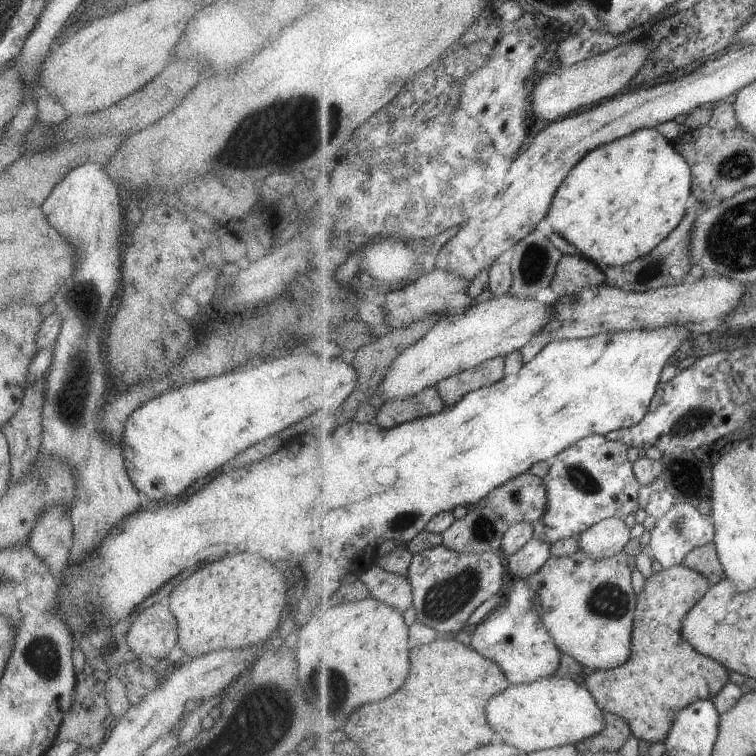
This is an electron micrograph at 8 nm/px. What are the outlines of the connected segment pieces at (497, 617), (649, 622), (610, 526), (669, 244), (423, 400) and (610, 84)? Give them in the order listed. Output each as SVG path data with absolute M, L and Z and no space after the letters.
M526 579L515 581L503 602L490 612L474 630L471 644L487 658L495 659L513 685L532 683L556 674L562 661L562 650L543 622L538 594Z
M683 564L653 573L638 594L631 658L609 670L597 669L586 678L586 687L598 705L607 713L626 718L637 739L651 745L664 742L683 709L701 699L713 700L729 682L729 670L699 654L682 633L687 614L711 587L704 574Z
M609 517L580 533L580 550L589 558L600 561L622 553L631 539L627 523L619 517Z
M697 200L696 204L687 210L686 217L679 223L679 226L671 232L663 242L659 243L649 254L635 259L633 262L623 266L605 266L595 263L606 271L606 284L626 291L633 290L636 293L644 293L651 289L658 289L664 286L680 285L687 281L687 274L691 270L692 260L690 257L690 234L694 227L696 218L705 210L709 204Z
M429 387L414 397L387 400L377 405L377 415L373 424L381 428L395 428L418 417L428 417L440 413L445 408L438 388Z
M628 42L615 47L607 54L583 60L571 68L549 66L545 73L539 75L538 83L533 89L529 110L530 121L539 119L549 125L613 99L623 93L623 88L643 66L647 56L649 52L641 44Z

